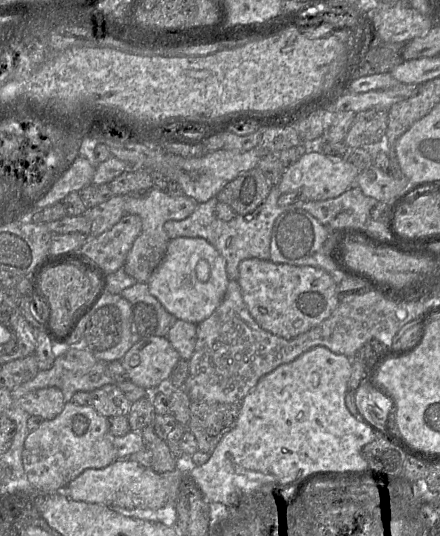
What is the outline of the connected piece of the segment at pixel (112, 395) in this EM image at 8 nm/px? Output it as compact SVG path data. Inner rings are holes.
M106 384L90 392L91 406L106 418L127 416L130 412L130 402L117 384Z

